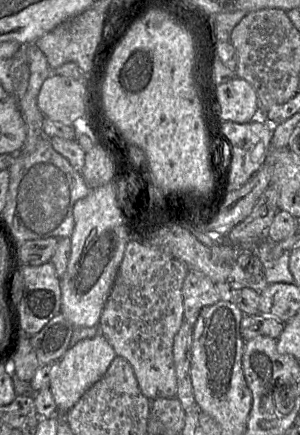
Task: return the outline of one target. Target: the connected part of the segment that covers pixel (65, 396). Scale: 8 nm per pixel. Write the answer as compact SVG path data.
M102 334L80 340L71 346L54 368L49 385L57 412L67 414L82 395L105 375L116 356L113 347Z

